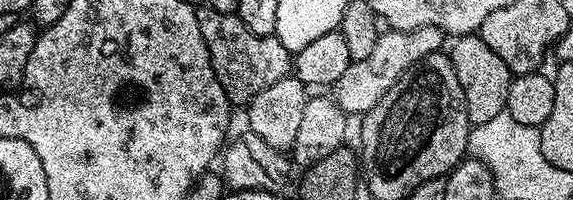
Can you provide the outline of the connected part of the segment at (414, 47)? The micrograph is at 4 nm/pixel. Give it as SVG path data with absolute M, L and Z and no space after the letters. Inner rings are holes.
M419 26L415 30L399 32L385 30L378 35L375 50L362 60L355 60L343 70L343 78L335 86L335 99L346 114L364 114L370 112L381 101L383 94L395 86L398 78L409 68L415 67L427 54L442 51L441 43L447 40L446 33L435 26Z

